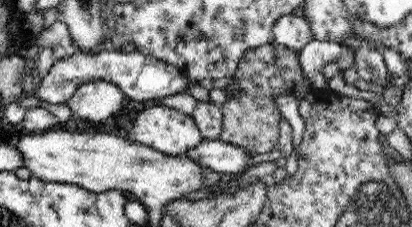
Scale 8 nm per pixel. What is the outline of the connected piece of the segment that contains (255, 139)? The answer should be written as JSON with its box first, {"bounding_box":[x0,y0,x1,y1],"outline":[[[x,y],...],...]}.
{"bounding_box":[219,42,289,155],"outline":[[[271,42],[243,53],[233,81],[225,87],[231,92],[229,100],[221,105],[222,132],[219,137],[225,143],[244,149],[248,155],[269,153],[278,148],[279,121],[281,112],[277,110],[274,98],[289,93],[276,66],[276,55]]]}

